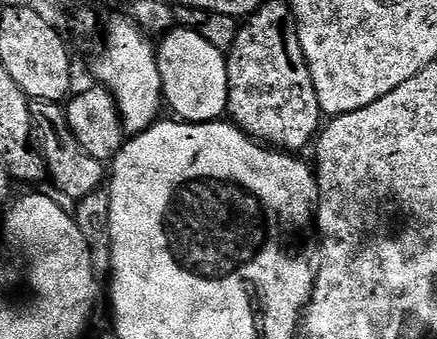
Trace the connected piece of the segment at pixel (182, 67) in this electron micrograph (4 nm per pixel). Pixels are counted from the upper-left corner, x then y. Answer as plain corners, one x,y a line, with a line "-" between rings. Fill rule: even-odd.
173,27
161,40
164,41
156,48
156,61
167,107
172,107
181,121
190,124
219,121
228,110
228,62
225,53
210,46
202,34
189,28

